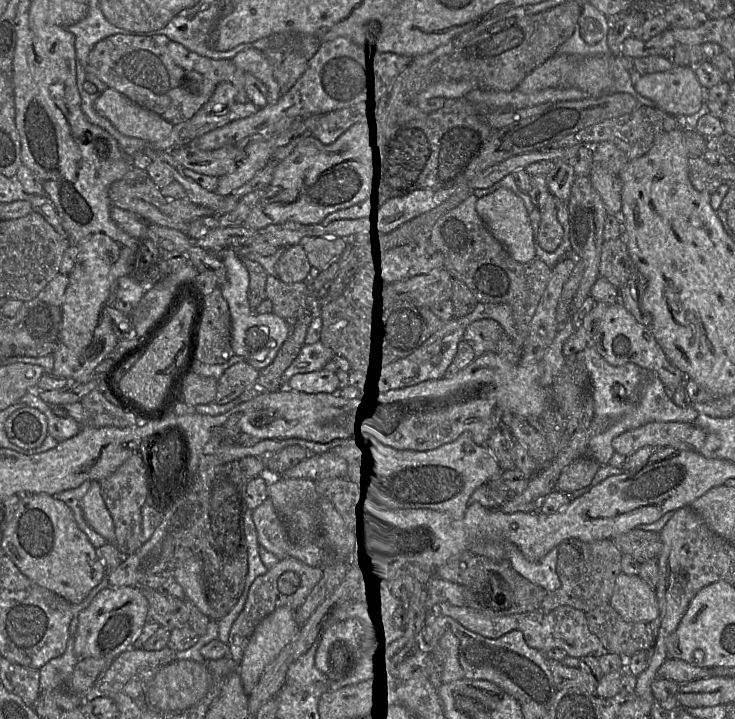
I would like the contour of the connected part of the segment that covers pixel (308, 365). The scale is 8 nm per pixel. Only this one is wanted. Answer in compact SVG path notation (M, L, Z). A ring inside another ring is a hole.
M318 316L308 327L299 355L282 376L284 386L287 386L293 376L320 371L331 362L332 351L320 341L320 331L321 318Z

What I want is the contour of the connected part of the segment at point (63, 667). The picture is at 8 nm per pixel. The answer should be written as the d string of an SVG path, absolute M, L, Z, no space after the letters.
M105 576L101 583L96 586L83 602L72 604L72 621L69 627L69 638L65 652L54 659L48 661L39 669L40 674L40 692L54 692L61 686L65 686L66 681L72 674L75 665L80 661L74 653L74 643L78 628L79 614L84 611L93 599L104 589L109 587L108 576Z

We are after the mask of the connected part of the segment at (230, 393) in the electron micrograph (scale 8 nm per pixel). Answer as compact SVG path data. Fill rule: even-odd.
M247 362L230 367L218 380L215 403L225 405L251 389L259 376L259 371Z

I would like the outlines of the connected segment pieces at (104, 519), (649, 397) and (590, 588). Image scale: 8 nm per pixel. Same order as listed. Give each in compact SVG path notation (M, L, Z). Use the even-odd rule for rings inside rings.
M91 481L90 489L82 498L81 506L87 524L107 543L115 544L113 519L102 498L99 481Z
M593 344L575 354L575 359L585 364L593 384L595 417L614 419L612 425L602 433L594 435L588 444L588 453L600 465L609 464L614 454L613 439L619 434L641 427L650 422L693 423L698 412L692 407L679 407L666 392L666 385L658 375L634 363L612 366L596 350ZM615 385L620 385L618 394Z
M570 538L558 545L558 558L556 572L561 587L555 591L547 592L538 611L546 614L568 605L583 612L589 612L601 605L610 602L616 578L621 573L621 558L623 554L612 541L602 539L594 542L584 542Z

